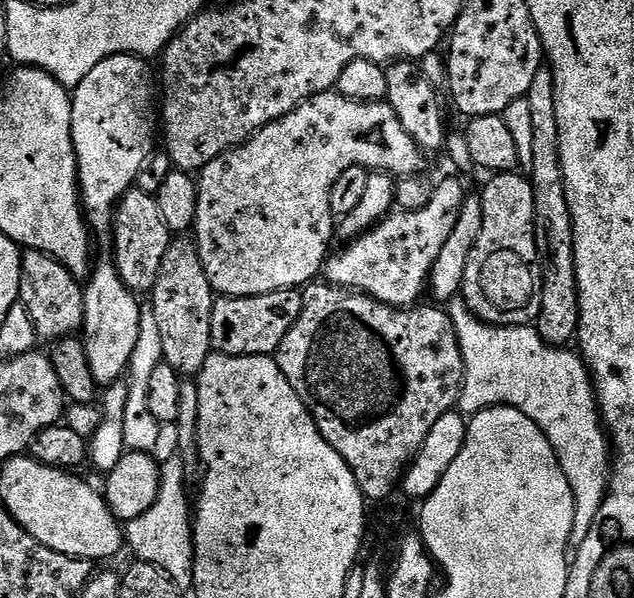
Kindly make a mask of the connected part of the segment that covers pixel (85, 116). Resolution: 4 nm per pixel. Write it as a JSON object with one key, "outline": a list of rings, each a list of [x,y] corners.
{"outline":[[[118,53],[114,57],[105,57],[72,89],[72,143],[78,160],[80,200],[86,220],[95,234],[109,234],[113,230],[118,202],[128,190],[135,188],[138,173],[156,149],[156,85],[155,82],[154,85],[150,82],[150,69],[146,65],[149,64],[133,53]]]}

